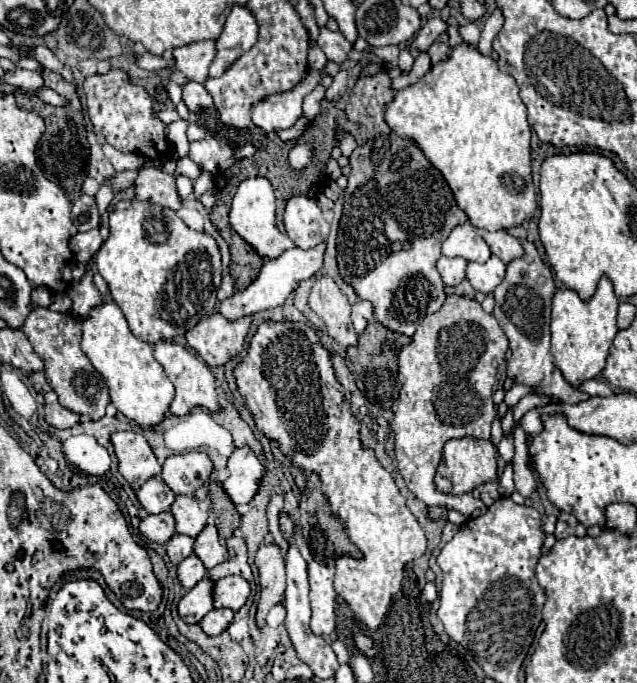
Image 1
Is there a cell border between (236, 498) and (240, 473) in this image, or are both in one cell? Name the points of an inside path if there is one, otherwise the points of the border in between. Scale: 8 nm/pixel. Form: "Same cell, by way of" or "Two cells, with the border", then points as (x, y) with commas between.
Same cell, by way of (236, 486)

